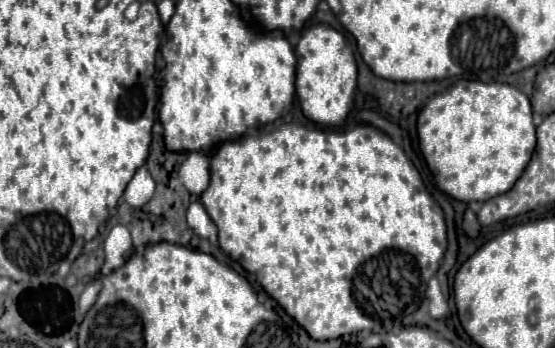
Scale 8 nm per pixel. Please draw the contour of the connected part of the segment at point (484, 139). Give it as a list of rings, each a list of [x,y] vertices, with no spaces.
[[[458,81],[450,91],[442,93],[442,95],[436,95],[434,99],[430,99],[430,101],[424,105],[424,109],[420,111],[420,133],[418,133],[418,137],[420,137],[420,151],[422,151],[422,155],[424,155],[426,163],[428,163],[428,169],[430,169],[430,173],[432,173],[436,185],[438,185],[444,193],[448,193],[450,197],[454,197],[454,199],[458,199],[458,201],[464,201],[464,203],[468,203],[468,201],[488,201],[488,199],[492,199],[492,197],[496,197],[496,195],[508,193],[508,191],[514,187],[514,183],[520,179],[520,175],[522,175],[522,171],[526,169],[526,165],[530,163],[530,157],[532,157],[534,147],[536,147],[536,127],[534,127],[534,123],[532,123],[532,107],[530,107],[530,101],[528,101],[528,97],[526,97],[522,91],[518,91],[518,89],[514,89],[512,85],[506,85],[506,83]]]

